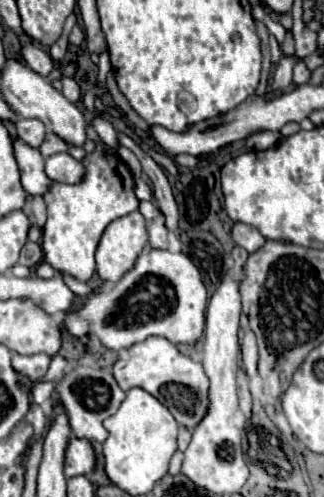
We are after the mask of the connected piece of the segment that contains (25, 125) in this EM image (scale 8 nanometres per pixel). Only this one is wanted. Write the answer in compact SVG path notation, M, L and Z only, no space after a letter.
M19 118L17 120L17 134L19 138L23 138L27 144L39 148L41 142L43 142L43 136L45 136L45 124L41 120L25 120L25 118Z

